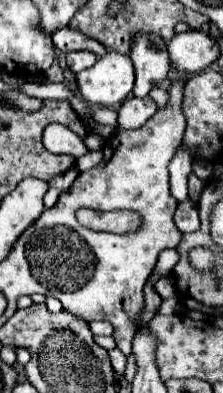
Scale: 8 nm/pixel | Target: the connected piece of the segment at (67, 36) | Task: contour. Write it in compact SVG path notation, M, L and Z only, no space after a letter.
M59 28L51 34L55 48L63 50L63 52L71 52L71 50L89 50L97 56L105 54L105 48L97 42L91 40L89 36L83 36L81 32L73 32L73 28Z

